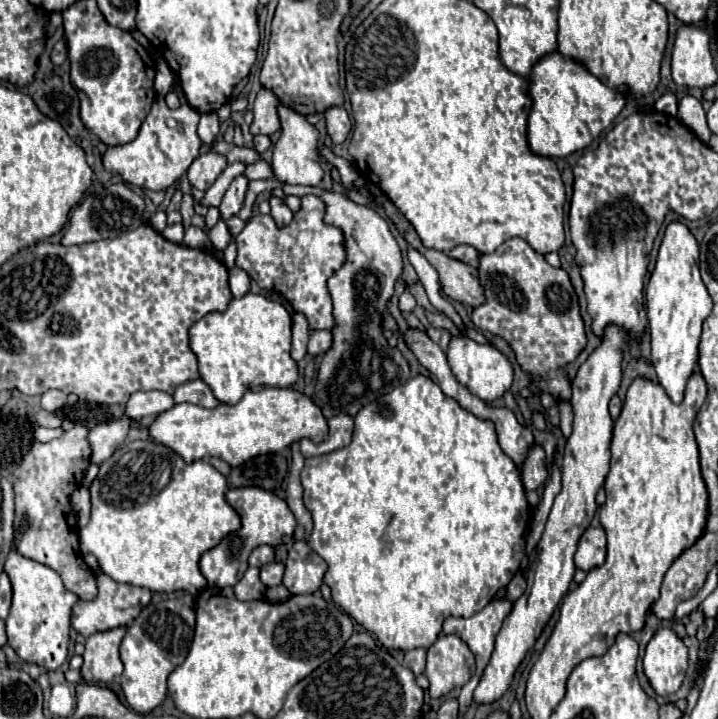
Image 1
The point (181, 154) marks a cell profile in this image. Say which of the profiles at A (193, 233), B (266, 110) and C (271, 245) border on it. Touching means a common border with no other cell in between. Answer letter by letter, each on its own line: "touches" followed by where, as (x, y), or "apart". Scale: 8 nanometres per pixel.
A: apart
B: apart
C: apart

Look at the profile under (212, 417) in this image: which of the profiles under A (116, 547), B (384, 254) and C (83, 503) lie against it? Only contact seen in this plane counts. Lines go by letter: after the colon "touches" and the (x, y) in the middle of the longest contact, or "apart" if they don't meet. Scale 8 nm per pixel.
A: touches (176, 452)
B: touches (318, 407)
C: apart

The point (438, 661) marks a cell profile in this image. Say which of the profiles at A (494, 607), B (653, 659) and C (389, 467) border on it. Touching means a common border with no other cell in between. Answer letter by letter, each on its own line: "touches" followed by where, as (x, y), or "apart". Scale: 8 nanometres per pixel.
A: touches (465, 644)
B: apart
C: touches (434, 642)

